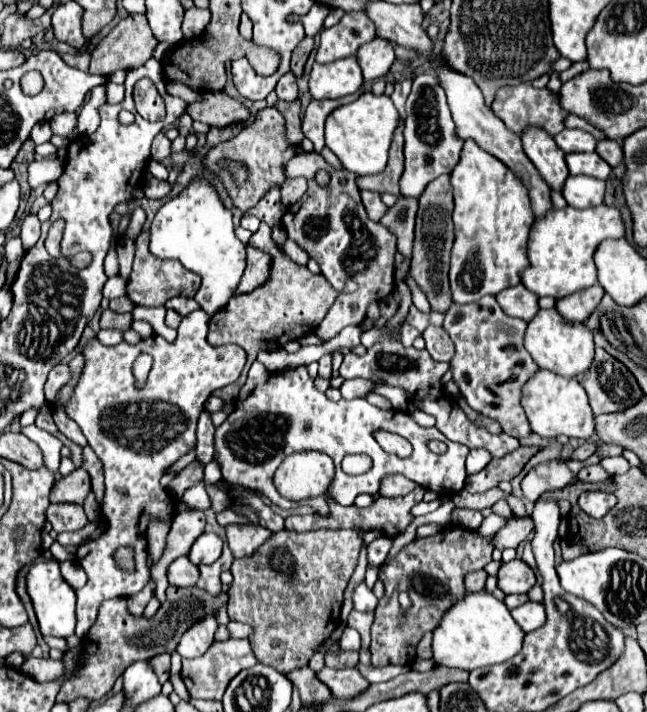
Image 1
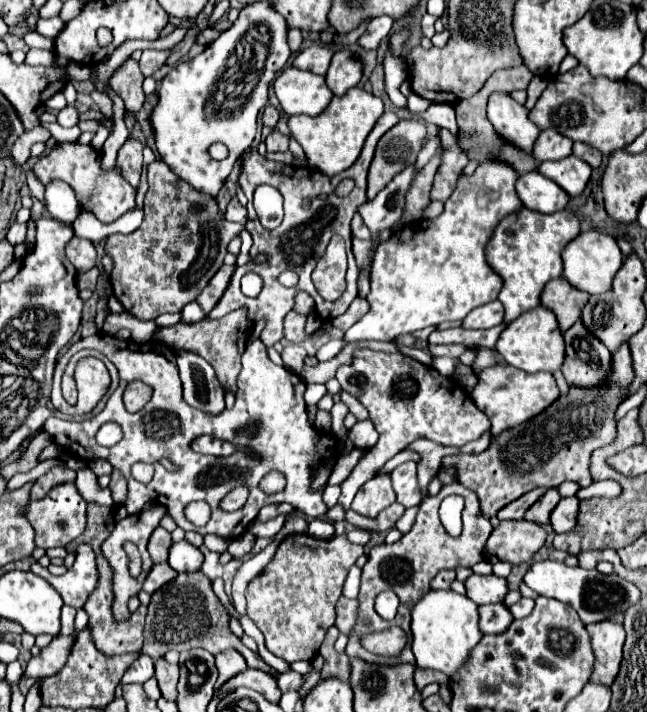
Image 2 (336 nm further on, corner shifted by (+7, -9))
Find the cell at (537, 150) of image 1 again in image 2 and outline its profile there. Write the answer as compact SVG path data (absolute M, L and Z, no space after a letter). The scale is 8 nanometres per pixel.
M494 92L488 100L488 120L496 134L522 152L532 154L540 128L528 118L528 108L512 100L506 92Z

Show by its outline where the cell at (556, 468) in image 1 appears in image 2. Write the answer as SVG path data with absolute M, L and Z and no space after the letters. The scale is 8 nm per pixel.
M568 496L568 498L562 498L556 508L552 510L552 516L550 516L550 524L552 528L560 534L560 532L568 532L576 526L576 516L578 516L578 504L580 500L576 496Z

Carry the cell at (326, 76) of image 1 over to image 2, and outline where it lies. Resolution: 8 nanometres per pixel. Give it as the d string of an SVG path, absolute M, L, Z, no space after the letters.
M286 68L274 82L276 98L286 114L322 114L332 102L334 94L326 86L324 76L300 68Z

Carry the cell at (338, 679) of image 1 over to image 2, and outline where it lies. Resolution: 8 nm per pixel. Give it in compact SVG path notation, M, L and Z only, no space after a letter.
M284 672L276 678L276 682L278 682L278 688L282 692L290 692L290 690L298 692L304 686L306 678L304 678L304 674L298 674L298 672Z

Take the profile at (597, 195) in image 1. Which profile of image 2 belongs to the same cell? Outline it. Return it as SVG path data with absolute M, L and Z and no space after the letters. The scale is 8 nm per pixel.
M536 170L522 174L518 178L516 192L526 208L542 214L560 212L570 202L570 196L558 184L554 184L546 176L540 176L540 172Z

